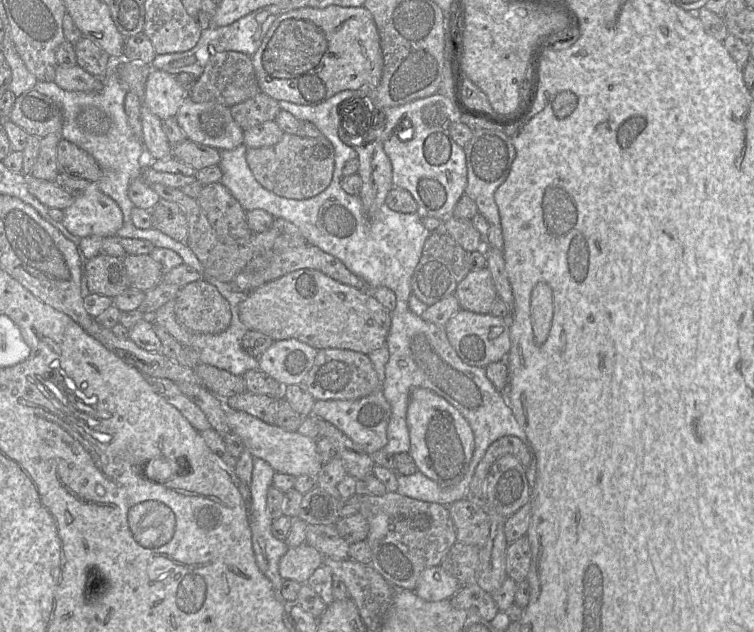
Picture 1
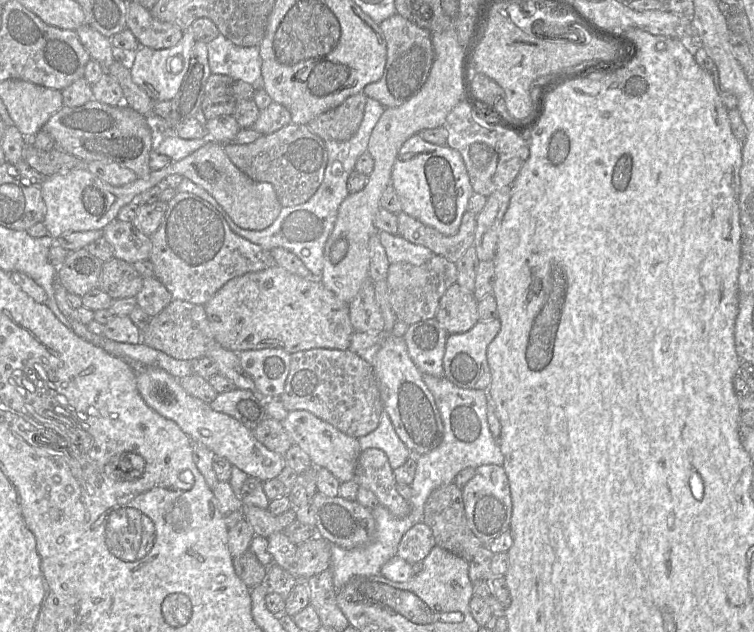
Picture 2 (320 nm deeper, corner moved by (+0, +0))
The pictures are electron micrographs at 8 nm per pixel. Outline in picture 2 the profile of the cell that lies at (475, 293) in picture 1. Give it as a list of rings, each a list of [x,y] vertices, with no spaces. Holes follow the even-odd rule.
[[[454,283],[441,297],[435,319],[449,335],[467,332],[479,321],[478,300]]]

